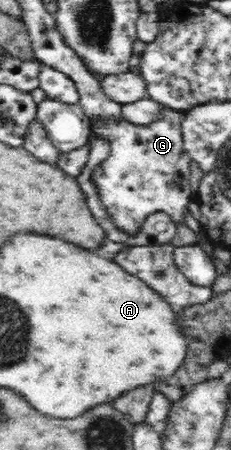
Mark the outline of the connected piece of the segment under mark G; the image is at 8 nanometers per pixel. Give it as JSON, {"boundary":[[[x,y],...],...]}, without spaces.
{"boundary":[[[168,108],[163,118],[150,125],[136,125],[124,120],[112,122],[111,125],[96,125],[95,131],[106,135],[111,140],[111,152],[100,165],[92,169],[92,185],[96,186],[96,193],[100,206],[104,206],[105,214],[109,216],[117,231],[122,235],[136,237],[143,230],[144,223],[157,212],[171,216],[175,223],[181,224],[185,219],[185,212],[192,193],[190,189],[190,167],[194,163],[190,154],[184,149],[181,121],[184,114],[178,110]]]}

